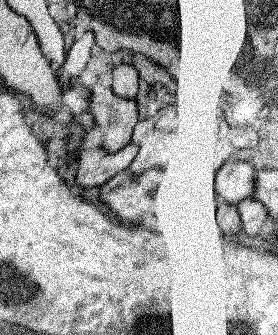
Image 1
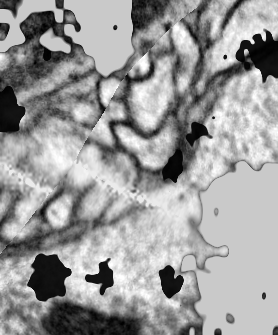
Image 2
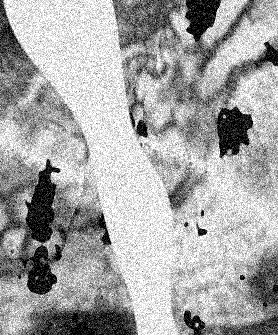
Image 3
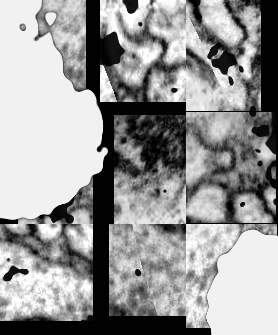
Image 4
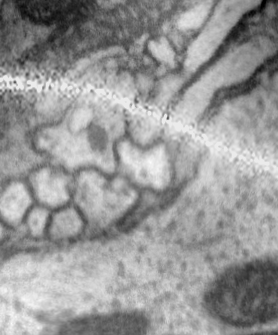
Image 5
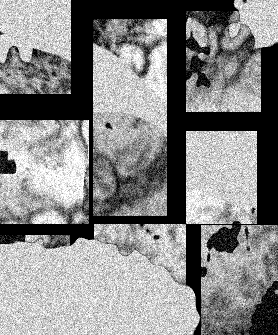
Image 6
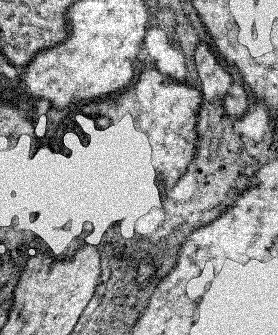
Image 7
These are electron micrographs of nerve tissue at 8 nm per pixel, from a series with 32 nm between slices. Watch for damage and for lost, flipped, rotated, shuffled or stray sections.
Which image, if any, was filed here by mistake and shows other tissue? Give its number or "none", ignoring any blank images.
7

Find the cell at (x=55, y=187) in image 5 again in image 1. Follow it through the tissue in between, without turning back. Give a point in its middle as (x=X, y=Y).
(x=233, y=182)

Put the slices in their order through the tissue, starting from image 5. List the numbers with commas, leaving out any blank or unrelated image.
5, 3, 1, 2, 4, 6

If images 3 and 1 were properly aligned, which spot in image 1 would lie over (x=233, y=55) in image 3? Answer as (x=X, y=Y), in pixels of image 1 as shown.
(x=32, y=78)

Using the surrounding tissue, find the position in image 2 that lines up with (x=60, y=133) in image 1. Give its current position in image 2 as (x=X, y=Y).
(x=188, y=117)

